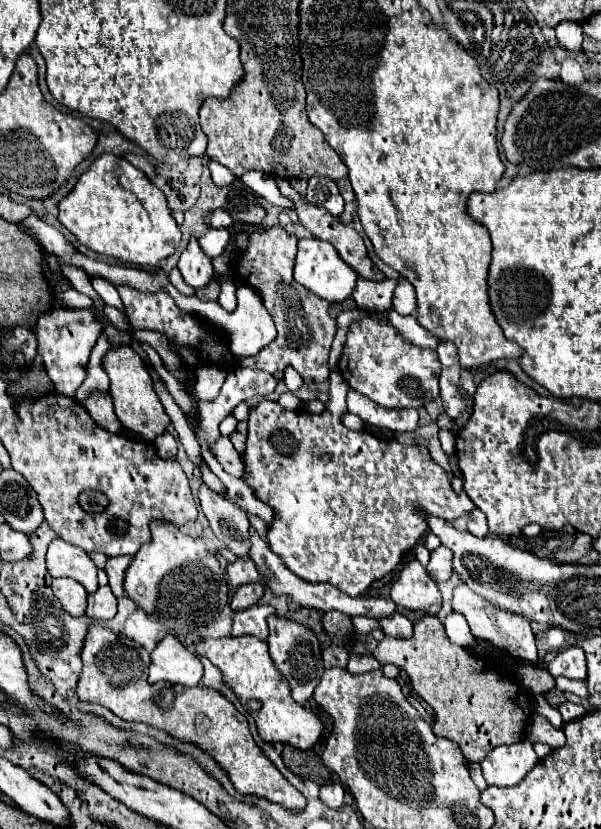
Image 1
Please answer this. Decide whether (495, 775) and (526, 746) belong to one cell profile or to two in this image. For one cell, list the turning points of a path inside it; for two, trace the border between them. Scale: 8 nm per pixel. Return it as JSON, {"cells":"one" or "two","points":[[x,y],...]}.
{"cells":"one","points":[[504,766],[520,759]]}

